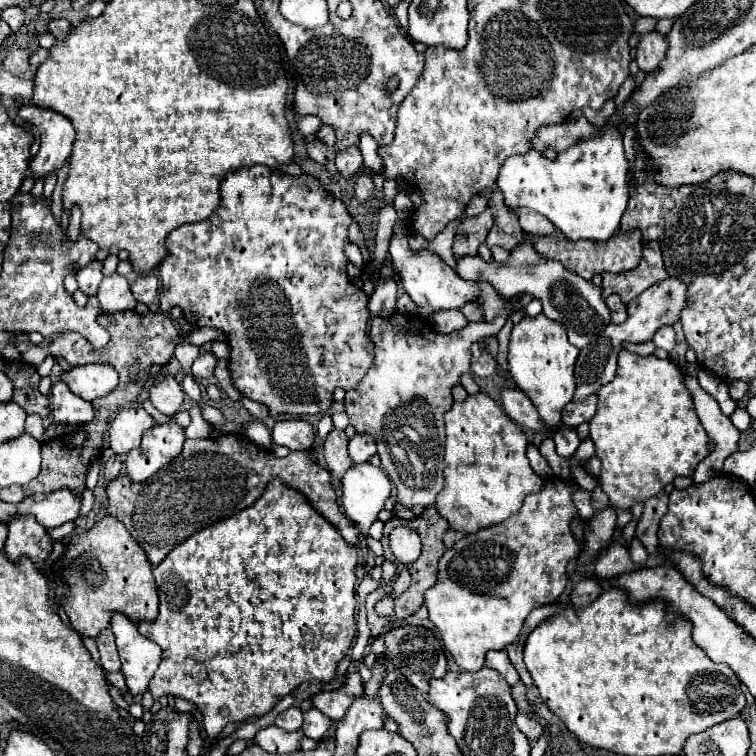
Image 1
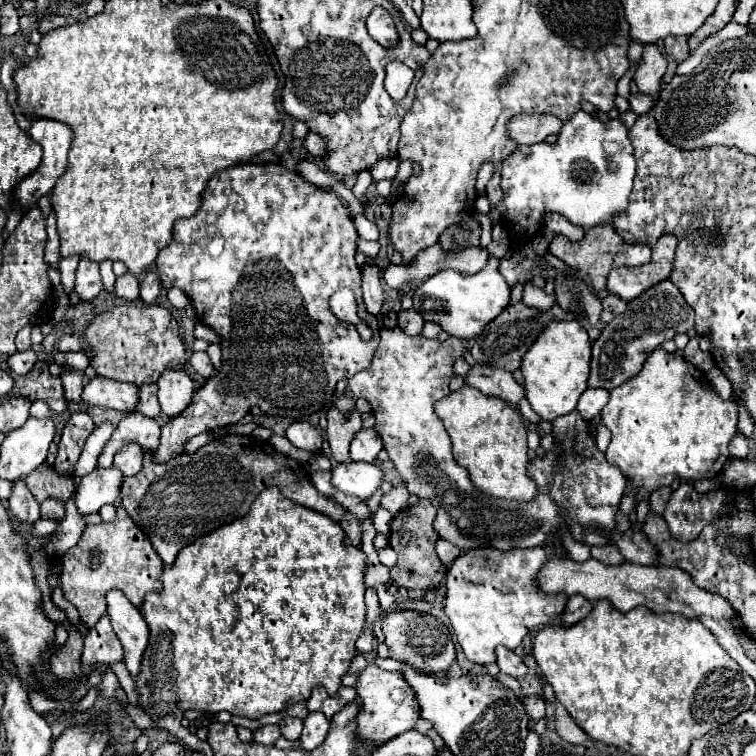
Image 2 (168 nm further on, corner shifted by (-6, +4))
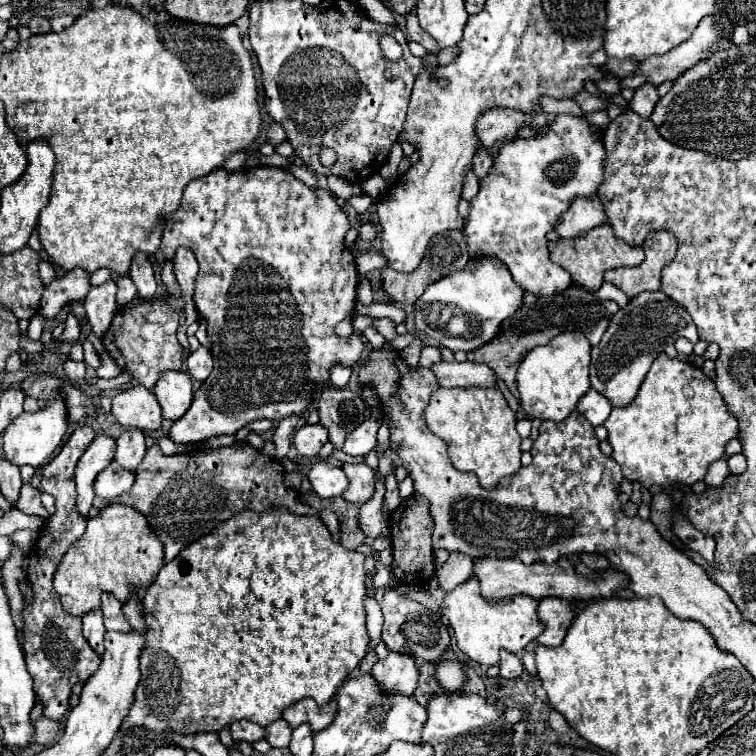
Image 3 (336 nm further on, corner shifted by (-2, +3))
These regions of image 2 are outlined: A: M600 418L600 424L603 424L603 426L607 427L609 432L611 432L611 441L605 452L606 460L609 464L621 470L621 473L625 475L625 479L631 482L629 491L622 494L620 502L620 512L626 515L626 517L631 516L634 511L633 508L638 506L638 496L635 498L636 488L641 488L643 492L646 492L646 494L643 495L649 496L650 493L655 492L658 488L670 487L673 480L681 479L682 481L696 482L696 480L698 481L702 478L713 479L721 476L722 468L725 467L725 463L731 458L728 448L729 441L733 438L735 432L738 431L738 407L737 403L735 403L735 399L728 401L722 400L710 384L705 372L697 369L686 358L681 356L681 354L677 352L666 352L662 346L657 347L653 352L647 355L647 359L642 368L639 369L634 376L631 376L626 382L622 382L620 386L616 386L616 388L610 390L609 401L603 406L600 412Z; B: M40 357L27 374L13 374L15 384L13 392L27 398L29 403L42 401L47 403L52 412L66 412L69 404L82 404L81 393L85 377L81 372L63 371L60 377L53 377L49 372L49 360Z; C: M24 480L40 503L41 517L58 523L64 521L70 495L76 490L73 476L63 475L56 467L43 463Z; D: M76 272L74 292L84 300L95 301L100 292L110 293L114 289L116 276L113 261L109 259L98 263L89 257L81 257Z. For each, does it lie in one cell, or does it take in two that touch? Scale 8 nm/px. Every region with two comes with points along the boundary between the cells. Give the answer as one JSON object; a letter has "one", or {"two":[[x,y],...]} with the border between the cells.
{"A":"one","B":{"two":[[60,376],[64,399],[68,404]]},"C":{"two":[[68,500],[50,496],[40,503]]},"D":{"two":[[99,263],[99,273],[104,290]]}}

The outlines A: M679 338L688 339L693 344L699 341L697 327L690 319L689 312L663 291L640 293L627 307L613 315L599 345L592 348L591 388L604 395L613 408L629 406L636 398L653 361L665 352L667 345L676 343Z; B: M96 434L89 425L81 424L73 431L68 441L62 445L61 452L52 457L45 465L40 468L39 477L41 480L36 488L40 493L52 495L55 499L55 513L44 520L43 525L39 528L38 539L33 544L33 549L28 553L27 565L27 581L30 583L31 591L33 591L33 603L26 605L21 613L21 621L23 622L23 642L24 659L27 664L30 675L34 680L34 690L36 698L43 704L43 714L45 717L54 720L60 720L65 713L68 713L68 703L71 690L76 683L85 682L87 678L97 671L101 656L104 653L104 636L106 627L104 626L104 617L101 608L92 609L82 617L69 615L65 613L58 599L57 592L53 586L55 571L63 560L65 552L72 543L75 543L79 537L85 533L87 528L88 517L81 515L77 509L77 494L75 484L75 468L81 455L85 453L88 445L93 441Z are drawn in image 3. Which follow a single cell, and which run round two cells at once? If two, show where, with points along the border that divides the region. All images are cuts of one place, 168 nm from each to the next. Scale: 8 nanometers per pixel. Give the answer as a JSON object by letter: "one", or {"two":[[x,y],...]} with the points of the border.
{"A":"one","B":{"two":[[80,617],[82,635],[100,656]]}}

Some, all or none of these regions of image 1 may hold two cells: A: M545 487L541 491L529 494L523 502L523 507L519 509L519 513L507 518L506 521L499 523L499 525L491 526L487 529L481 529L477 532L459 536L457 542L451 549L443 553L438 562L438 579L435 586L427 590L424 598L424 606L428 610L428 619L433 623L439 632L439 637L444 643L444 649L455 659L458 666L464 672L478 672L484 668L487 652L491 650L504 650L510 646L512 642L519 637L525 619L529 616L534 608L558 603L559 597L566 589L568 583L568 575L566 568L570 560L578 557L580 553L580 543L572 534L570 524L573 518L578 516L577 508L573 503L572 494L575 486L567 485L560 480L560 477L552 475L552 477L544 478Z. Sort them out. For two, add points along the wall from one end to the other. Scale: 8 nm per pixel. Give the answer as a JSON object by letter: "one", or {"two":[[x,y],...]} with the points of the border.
{"A":"one"}

